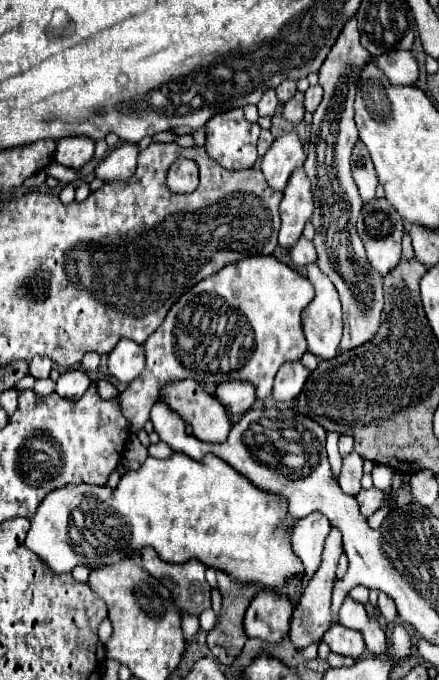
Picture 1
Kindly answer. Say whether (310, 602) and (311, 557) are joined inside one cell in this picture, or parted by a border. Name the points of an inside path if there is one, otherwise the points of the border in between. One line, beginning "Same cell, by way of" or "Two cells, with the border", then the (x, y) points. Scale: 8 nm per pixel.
Two cells, with the border (295, 605), (300, 601), (301, 595), (305, 592), (305, 587), (309, 584), (311, 577), (317, 572), (321, 564), (325, 539), (332, 526)

